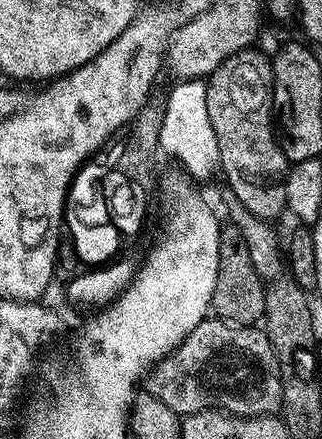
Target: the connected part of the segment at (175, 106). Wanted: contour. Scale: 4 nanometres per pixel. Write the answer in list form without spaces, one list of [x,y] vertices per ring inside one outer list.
[[[183,79],[171,91],[164,102],[160,145],[164,154],[177,157],[197,179],[209,178],[219,166],[220,152],[217,149],[217,137],[209,120],[207,84],[201,79]]]

